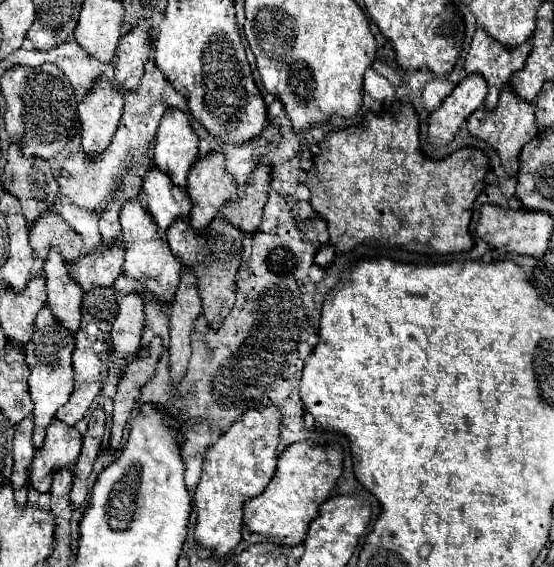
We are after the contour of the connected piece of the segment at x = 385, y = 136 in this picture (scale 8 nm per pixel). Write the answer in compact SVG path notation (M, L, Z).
M402 105L396 117L390 113L366 113L364 123L342 131L330 131L320 143L320 155L314 157L314 169L308 173L306 187L312 191L312 209L328 223L328 243L336 247L336 251L348 253L360 243L404 247L406 251L420 255L448 255L472 249L474 241L468 225L474 201L484 189L488 159L482 151L470 147L464 147L442 161L426 159L420 151L418 127L412 125L412 119L418 121L412 105Z

